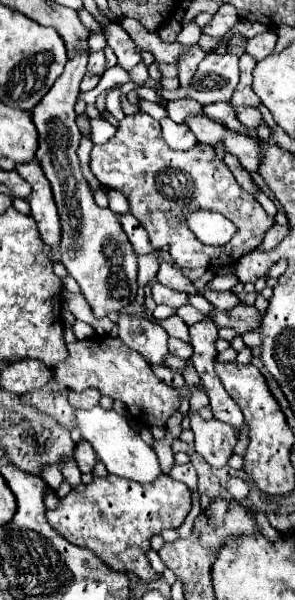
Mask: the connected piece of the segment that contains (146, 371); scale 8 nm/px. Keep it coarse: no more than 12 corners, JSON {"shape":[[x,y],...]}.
{"shape":[[120,341],[68,345],[54,379],[126,403],[146,427],[166,427],[180,389]]}

